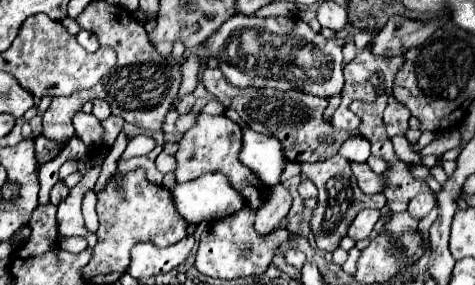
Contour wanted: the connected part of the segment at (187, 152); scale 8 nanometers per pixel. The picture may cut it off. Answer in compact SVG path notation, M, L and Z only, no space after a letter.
M200 114L196 118L196 124L184 134L184 138L178 144L176 152L176 182L188 182L192 178L198 178L206 172L222 172L228 176L230 184L240 192L240 196L250 204L250 208L258 210L264 204L264 198L268 194L268 188L260 184L256 174L252 174L248 168L244 168L238 162L238 152L242 144L242 130L236 122L232 122L228 116L210 116L210 114Z

